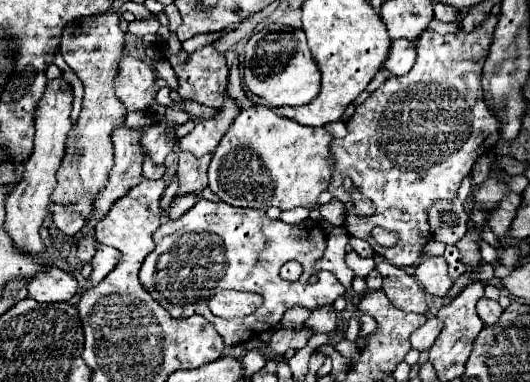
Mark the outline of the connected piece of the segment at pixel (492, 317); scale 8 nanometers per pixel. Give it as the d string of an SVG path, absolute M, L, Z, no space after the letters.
M480 298L480 302L478 302L478 314L480 314L480 318L484 320L486 326L496 324L496 322L500 320L502 312L504 312L504 310L500 308L498 302L494 302L494 300L486 300L486 298Z

